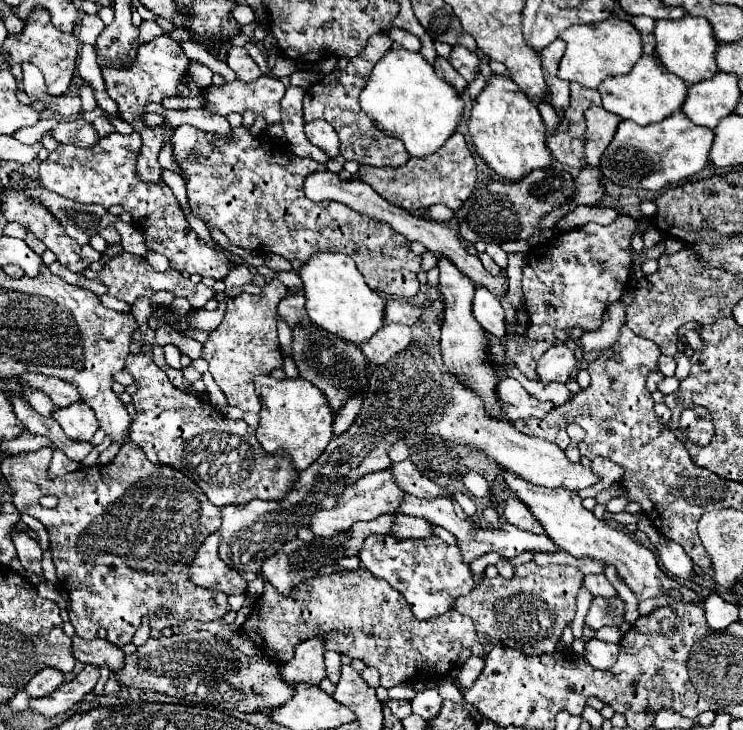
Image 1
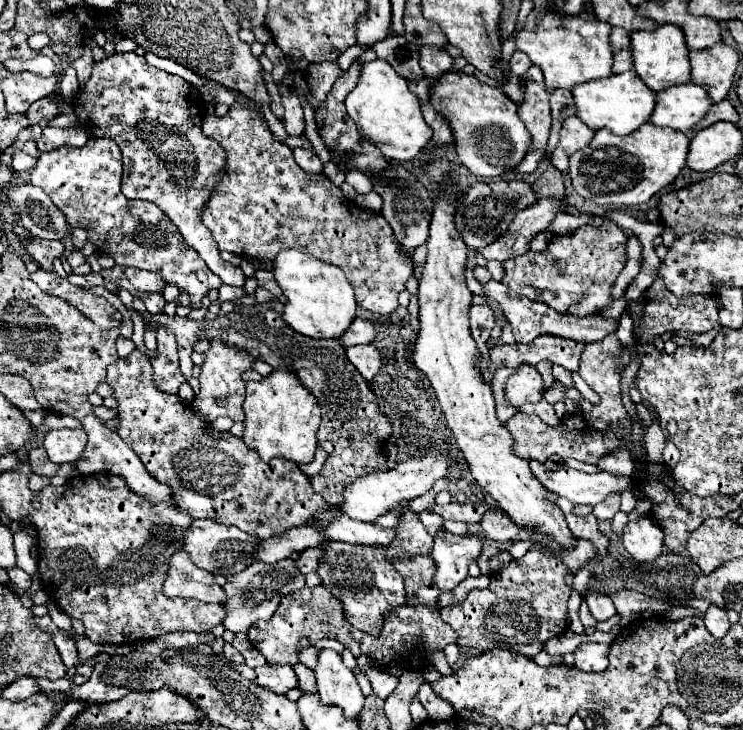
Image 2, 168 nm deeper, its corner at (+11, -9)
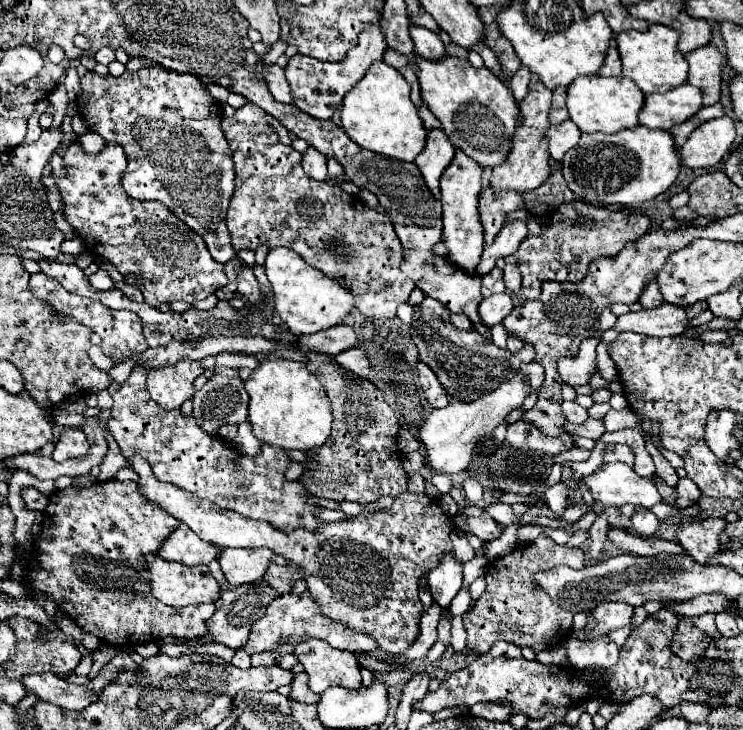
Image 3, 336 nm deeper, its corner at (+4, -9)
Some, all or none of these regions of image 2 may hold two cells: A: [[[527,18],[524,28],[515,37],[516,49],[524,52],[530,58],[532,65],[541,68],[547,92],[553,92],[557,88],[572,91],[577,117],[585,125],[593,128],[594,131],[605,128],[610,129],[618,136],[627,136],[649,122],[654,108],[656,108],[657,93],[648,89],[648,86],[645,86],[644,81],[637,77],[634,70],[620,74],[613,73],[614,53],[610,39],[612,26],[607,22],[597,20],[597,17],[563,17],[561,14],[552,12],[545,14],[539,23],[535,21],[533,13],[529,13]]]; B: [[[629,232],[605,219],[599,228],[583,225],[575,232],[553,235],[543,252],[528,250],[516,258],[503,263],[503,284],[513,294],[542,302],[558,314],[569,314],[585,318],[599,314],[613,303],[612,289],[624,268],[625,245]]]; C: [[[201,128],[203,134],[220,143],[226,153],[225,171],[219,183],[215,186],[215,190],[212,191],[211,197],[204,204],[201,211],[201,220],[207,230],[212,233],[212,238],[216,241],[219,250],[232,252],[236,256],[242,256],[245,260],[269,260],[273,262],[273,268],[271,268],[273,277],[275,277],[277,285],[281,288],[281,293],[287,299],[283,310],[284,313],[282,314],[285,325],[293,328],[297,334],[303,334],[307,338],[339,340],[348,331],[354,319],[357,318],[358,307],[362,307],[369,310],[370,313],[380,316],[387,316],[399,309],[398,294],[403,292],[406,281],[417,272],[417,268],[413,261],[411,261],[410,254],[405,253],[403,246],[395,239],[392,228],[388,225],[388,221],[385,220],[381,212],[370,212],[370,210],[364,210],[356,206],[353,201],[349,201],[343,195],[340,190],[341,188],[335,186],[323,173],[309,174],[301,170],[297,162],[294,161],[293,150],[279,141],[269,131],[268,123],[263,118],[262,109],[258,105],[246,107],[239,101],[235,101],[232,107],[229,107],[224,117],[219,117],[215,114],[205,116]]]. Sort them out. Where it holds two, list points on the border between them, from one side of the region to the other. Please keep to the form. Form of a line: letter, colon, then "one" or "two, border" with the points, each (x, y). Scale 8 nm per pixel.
A: two, border (613, 74), (578, 83), (571, 90)
B: one
C: two, border (273, 261), (281, 250), (297, 248), (337, 265), (352, 286), (354, 299), (359, 306)

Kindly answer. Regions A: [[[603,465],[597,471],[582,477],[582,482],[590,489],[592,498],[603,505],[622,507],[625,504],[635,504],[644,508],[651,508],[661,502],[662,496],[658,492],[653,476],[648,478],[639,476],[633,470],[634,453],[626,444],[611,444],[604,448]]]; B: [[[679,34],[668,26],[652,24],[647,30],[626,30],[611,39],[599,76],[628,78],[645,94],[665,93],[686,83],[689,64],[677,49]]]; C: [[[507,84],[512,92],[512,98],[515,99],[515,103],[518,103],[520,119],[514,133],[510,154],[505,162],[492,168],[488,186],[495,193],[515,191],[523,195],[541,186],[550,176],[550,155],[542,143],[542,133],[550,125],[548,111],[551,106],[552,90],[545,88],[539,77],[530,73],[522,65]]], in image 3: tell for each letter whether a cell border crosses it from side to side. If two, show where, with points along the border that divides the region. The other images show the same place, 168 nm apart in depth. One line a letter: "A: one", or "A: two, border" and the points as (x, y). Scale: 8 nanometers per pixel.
A: two, border (603, 463), (621, 461), (632, 467)
B: two, border (614, 36), (616, 50), (620, 58), (621, 74)
C: two, border (532, 74), (528, 82), (526, 94), (521, 101), (517, 102)

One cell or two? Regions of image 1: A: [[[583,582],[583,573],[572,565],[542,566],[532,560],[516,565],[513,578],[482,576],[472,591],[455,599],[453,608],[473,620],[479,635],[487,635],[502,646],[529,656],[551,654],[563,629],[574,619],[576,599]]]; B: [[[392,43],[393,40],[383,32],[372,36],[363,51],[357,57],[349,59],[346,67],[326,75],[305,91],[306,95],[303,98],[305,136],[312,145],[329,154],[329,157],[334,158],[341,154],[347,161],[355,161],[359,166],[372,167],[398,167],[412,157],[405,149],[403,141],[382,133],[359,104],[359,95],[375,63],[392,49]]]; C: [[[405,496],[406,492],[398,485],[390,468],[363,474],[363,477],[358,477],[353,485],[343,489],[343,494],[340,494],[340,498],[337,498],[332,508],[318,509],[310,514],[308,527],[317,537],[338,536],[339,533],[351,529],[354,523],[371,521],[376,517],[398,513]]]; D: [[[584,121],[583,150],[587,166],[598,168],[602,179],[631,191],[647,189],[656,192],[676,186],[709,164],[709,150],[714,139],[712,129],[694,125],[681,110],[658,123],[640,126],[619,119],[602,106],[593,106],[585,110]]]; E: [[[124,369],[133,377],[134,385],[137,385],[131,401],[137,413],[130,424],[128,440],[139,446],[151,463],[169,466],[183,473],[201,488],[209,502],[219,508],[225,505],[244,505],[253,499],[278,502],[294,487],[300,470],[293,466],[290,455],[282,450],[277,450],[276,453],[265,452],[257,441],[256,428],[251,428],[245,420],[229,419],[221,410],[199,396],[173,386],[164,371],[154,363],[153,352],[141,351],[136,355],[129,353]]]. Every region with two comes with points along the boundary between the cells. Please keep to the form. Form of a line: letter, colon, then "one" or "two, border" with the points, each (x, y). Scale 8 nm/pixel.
A: one
B: two, border (304, 122), (316, 119), (325, 120), (336, 133), (340, 153)
C: one
D: two, border (622, 120), (616, 126), (611, 140), (603, 150), (599, 158), (598, 167)
E: one

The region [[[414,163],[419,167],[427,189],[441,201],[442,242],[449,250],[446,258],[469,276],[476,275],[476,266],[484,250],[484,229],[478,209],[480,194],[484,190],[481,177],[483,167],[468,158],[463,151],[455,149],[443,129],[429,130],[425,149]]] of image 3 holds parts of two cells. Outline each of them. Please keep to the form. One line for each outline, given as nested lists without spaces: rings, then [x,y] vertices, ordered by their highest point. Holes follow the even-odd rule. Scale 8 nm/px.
[[[443,129],[429,130],[425,149],[415,158],[414,163],[419,167],[427,189],[434,198],[441,199],[440,178],[455,155],[455,146]]]
[[[456,149],[453,160],[445,168],[440,178],[441,204],[442,204],[442,242],[447,246],[449,254],[446,256],[452,265],[469,276],[476,275],[476,266],[479,264],[482,252],[484,250],[484,229],[480,222],[479,198],[484,187],[482,185],[483,167],[477,164],[475,160],[468,158],[467,155]]]

